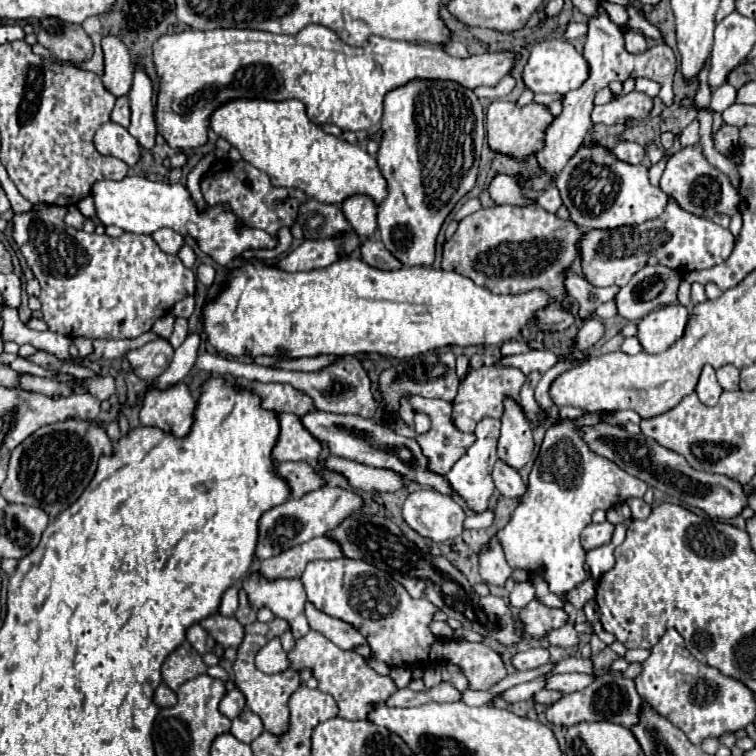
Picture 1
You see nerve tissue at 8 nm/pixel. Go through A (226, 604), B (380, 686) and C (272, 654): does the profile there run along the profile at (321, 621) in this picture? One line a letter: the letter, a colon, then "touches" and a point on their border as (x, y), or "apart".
A: apart
B: touches (331, 640)
C: apart

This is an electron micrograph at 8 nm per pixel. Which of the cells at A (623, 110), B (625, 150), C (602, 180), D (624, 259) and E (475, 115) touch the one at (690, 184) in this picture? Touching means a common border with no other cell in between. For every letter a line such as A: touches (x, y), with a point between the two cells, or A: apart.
A: apart
B: apart
C: touches (664, 192)
D: touches (689, 212)
E: apart

